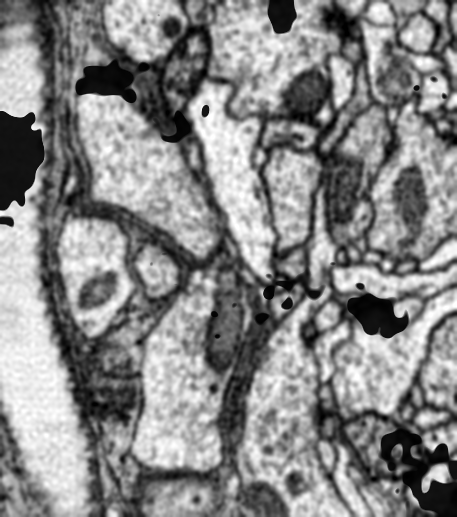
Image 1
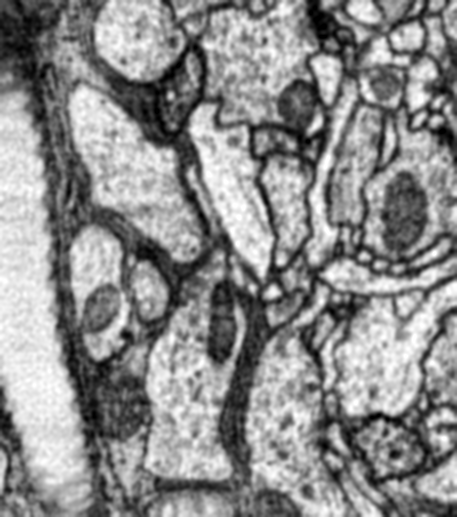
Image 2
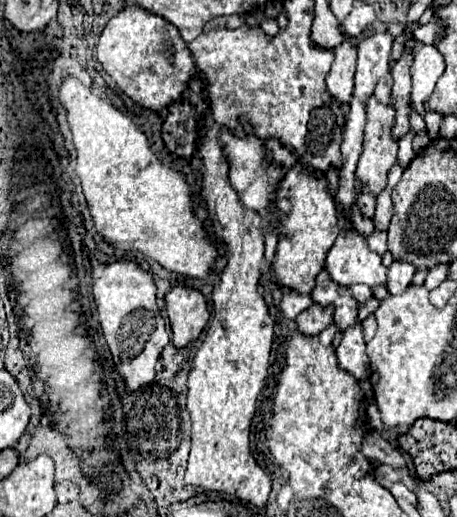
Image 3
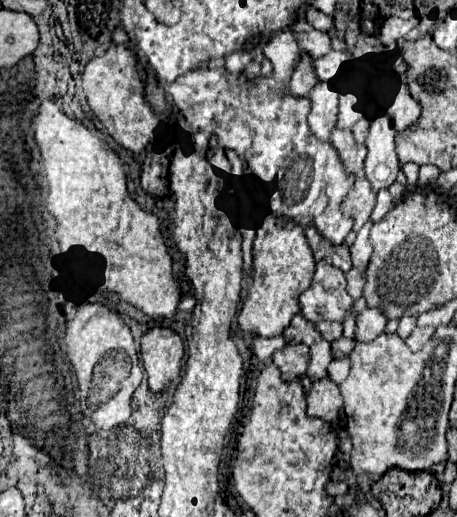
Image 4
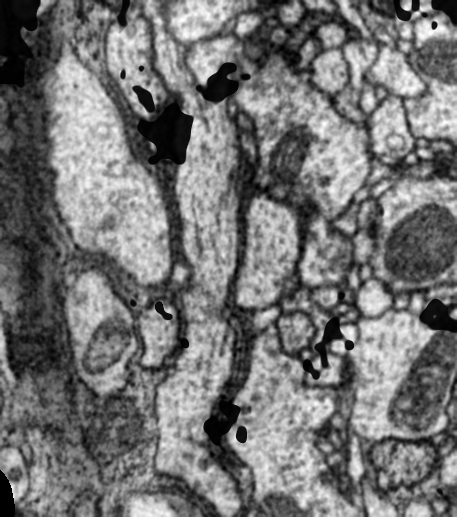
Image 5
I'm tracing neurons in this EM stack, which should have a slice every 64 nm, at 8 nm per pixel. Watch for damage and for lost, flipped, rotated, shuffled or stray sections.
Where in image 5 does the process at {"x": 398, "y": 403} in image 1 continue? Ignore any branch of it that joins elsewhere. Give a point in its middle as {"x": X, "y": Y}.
{"x": 404, "y": 373}

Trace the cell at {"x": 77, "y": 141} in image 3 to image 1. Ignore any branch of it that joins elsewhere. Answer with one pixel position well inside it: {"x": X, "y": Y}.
{"x": 134, "y": 168}

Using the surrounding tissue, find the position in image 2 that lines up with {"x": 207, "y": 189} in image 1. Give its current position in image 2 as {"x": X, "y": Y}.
{"x": 204, "y": 194}

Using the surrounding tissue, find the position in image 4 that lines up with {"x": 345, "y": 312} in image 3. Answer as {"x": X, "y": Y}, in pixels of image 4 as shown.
{"x": 321, "y": 354}

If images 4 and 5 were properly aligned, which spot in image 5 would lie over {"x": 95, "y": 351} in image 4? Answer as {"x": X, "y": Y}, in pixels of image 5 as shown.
{"x": 96, "y": 313}

